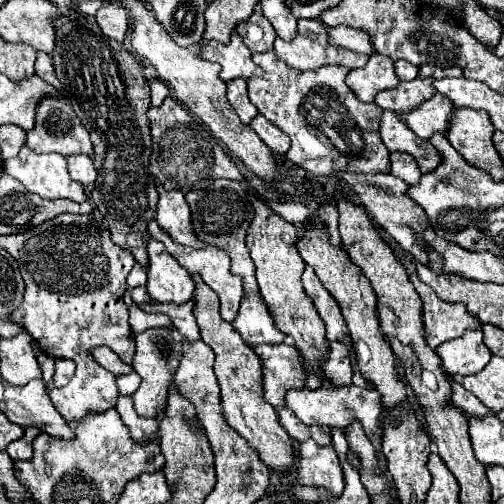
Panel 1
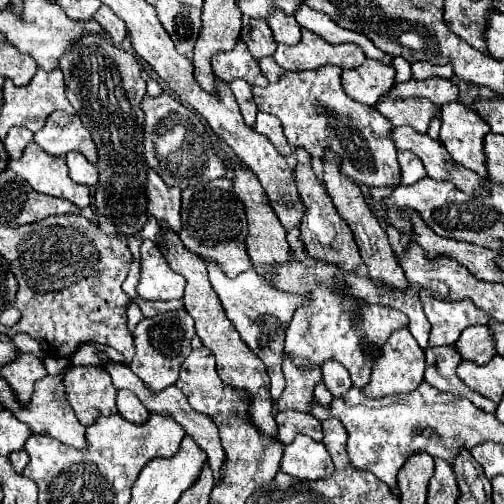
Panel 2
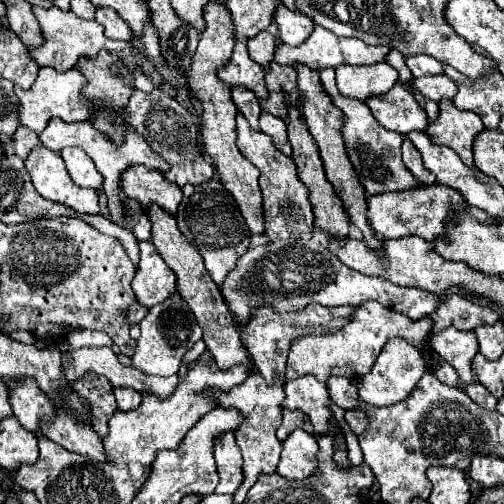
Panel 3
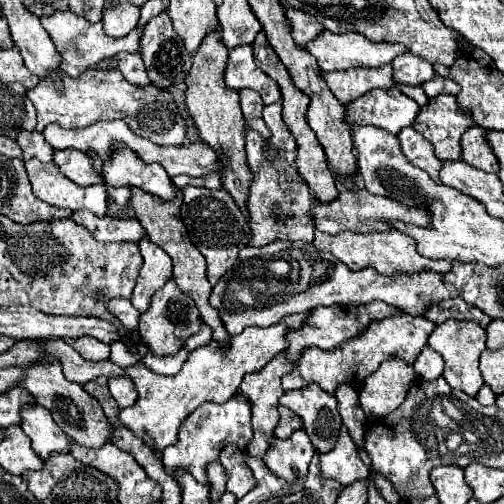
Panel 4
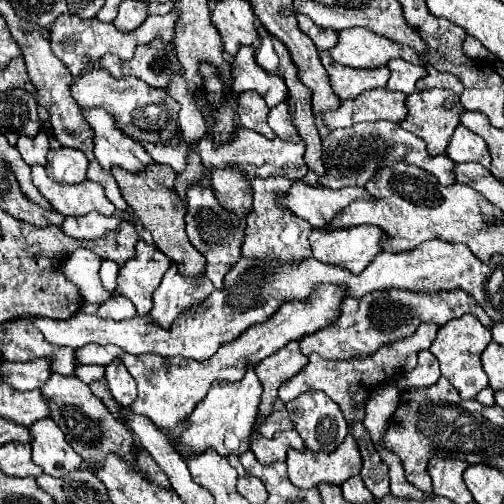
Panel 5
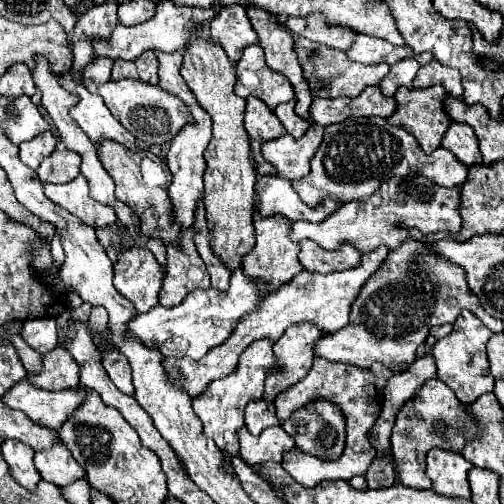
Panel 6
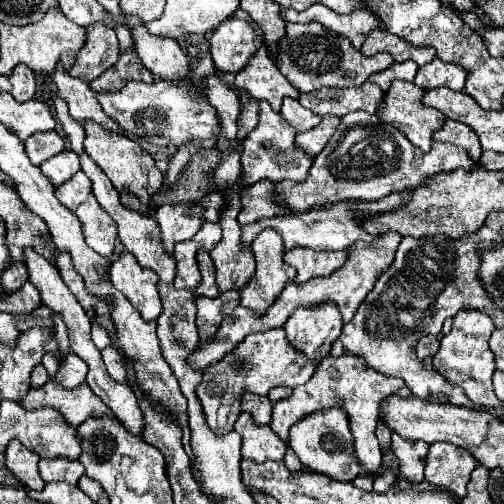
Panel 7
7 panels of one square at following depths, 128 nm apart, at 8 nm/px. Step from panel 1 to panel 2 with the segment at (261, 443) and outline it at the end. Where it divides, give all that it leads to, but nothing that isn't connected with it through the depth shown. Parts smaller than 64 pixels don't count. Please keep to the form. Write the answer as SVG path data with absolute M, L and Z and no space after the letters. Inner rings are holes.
M162 226L160 238L162 240L158 242L158 246L160 246L164 258L168 260L170 268L186 278L186 288L184 288L182 300L184 300L186 310L190 312L190 316L196 322L196 332L198 332L202 344L206 348L210 348L212 354L216 356L216 370L218 370L220 380L224 384L232 386L232 388L248 392L250 394L250 420L254 422L254 426L260 428L260 432L276 436L278 426L276 426L276 420L274 420L274 414L272 414L272 398L270 398L270 392L268 392L268 374L264 372L264 364L260 364L260 358L240 340L240 334L236 332L234 324L226 318L224 308L222 308L218 296L216 296L216 292L210 286L204 260L200 256L188 252L184 248L182 240L178 238L178 234L170 232L164 226Z

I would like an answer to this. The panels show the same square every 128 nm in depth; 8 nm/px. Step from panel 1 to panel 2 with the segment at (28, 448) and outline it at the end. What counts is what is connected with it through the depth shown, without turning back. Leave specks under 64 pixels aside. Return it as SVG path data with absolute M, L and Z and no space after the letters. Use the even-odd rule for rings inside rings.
M20 450L20 452L12 452L10 454L10 464L12 464L12 468L14 468L14 472L22 472L24 470L24 466L28 464L28 454L24 452L24 450Z

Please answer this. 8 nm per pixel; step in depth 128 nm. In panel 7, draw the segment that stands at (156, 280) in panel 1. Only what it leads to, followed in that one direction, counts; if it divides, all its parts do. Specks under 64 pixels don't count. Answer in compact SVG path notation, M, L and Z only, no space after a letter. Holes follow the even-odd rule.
M124 252L116 262L112 262L110 280L114 288L132 302L146 322L160 316L162 304L156 292L156 272L142 268L130 252Z

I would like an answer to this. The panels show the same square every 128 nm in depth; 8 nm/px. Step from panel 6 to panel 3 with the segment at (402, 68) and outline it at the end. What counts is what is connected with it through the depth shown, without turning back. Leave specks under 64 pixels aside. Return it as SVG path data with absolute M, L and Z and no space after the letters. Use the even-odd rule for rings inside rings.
M416 54L416 56L406 56L406 66L410 68L414 78L428 76L428 74L442 74L442 64L434 60L428 54Z

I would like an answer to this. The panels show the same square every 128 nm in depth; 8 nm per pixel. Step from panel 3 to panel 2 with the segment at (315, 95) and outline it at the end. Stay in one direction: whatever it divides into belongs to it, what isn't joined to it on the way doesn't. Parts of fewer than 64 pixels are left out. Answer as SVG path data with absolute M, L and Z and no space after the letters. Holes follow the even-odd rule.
M326 152L324 158L322 158L322 164L324 164L324 178L322 180L326 184L326 190L332 196L332 202L336 204L340 216L348 222L348 226L354 232L360 256L362 256L362 260L364 260L364 264L368 268L368 276L372 280L384 282L390 288L400 288L400 290L408 288L408 280L406 280L406 276L404 276L404 272L402 272L402 268L400 268L400 264L396 260L396 254L394 254L392 246L388 244L388 236L382 230L382 226L378 224L378 220L376 220L374 212L370 210L370 206L366 204L366 198L364 198L360 186L354 180L342 176L340 158L336 156L336 152Z

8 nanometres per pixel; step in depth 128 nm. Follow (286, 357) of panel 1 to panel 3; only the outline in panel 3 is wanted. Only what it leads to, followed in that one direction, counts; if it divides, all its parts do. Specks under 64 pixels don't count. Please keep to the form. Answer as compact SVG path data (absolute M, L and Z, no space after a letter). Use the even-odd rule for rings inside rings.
M302 376L300 380L286 382L284 392L286 392L286 398L282 406L290 410L302 410L310 418L310 424L314 426L316 436L326 436L330 432L330 420L334 418L334 414L330 410L330 394L328 394L326 384L320 384L314 376Z

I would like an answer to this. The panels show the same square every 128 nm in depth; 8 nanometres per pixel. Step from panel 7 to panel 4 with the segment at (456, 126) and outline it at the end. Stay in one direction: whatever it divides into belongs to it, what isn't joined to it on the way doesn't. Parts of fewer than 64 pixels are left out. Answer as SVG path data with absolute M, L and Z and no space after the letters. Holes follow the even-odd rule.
M478 126L468 128L460 142L462 142L460 158L466 164L470 164L474 168L480 168L484 172L494 172L494 174L500 170L498 168L498 160L496 160L492 148L484 140L484 130L482 128L478 128Z

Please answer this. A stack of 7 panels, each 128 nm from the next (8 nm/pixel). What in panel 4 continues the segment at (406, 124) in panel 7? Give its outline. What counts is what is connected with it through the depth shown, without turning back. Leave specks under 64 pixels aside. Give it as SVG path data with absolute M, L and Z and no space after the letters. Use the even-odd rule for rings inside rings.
M440 94L430 98L412 124L416 132L428 138L434 146L434 154L440 160L460 160L460 136L474 126L470 112L464 112L456 96Z

